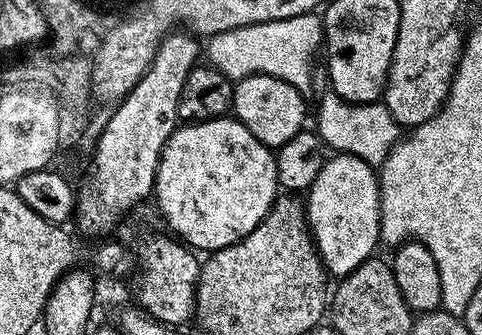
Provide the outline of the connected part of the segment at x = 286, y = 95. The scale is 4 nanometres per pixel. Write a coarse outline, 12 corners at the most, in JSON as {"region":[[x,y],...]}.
{"region":[[242,77],[234,117],[272,150],[304,129],[304,93]]}

